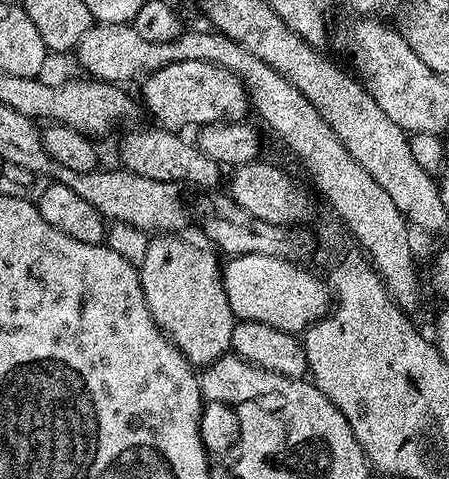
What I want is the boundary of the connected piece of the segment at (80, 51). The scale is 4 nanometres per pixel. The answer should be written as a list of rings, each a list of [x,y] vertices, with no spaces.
[[[93,24],[90,31],[86,31],[86,35],[82,37],[79,43],[76,44],[74,57],[80,60],[80,65],[85,69],[89,78],[97,81],[110,81],[113,83],[128,83],[137,77],[137,79],[148,76],[156,70],[160,70],[164,66],[169,66],[170,63],[190,62],[190,61],[212,61],[216,65],[221,65],[225,68],[226,64],[233,62],[234,65],[244,65],[248,61],[246,50],[234,42],[232,39],[224,36],[217,31],[188,31],[181,34],[180,39],[171,40],[170,43],[155,43],[148,42],[138,31],[134,31],[132,25],[101,25]]]

